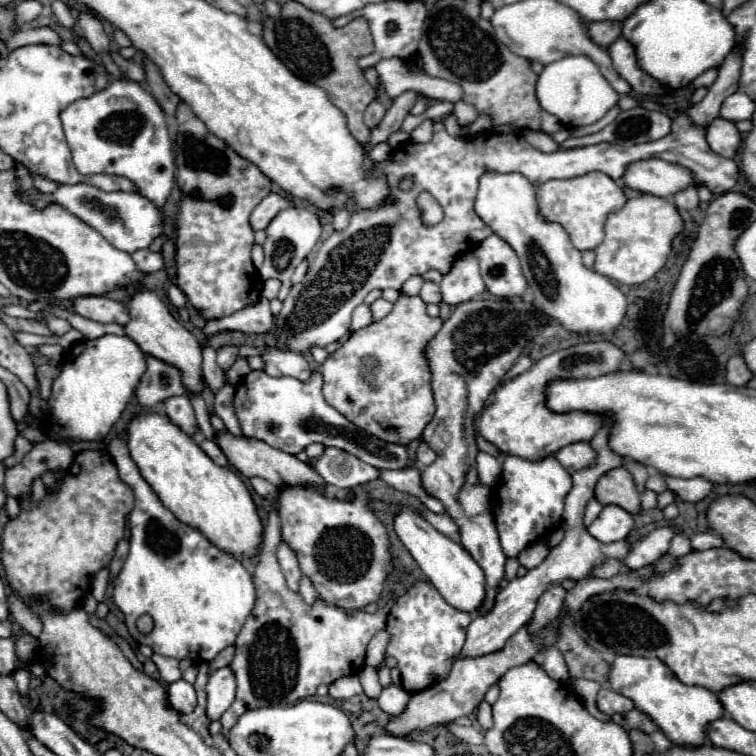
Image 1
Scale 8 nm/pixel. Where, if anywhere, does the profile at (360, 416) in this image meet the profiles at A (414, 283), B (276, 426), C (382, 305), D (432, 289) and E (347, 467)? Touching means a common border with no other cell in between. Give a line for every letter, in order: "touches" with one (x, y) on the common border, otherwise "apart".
A: touches (408, 294)
B: touches (351, 420)
C: touches (385, 315)
D: touches (422, 300)
E: apart

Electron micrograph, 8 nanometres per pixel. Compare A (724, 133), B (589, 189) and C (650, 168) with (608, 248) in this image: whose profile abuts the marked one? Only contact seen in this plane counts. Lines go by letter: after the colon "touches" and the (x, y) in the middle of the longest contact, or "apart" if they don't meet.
A: apart
B: touches (605, 223)
C: touches (656, 196)

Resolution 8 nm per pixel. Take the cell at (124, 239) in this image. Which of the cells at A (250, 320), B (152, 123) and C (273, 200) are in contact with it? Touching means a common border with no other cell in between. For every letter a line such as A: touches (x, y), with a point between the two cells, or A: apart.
A: apart
B: touches (149, 200)
C: apart

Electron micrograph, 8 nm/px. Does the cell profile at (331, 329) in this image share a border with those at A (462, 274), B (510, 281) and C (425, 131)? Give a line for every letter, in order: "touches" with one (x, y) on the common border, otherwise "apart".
A: touches (455, 260)
B: touches (481, 241)
C: touches (425, 142)

